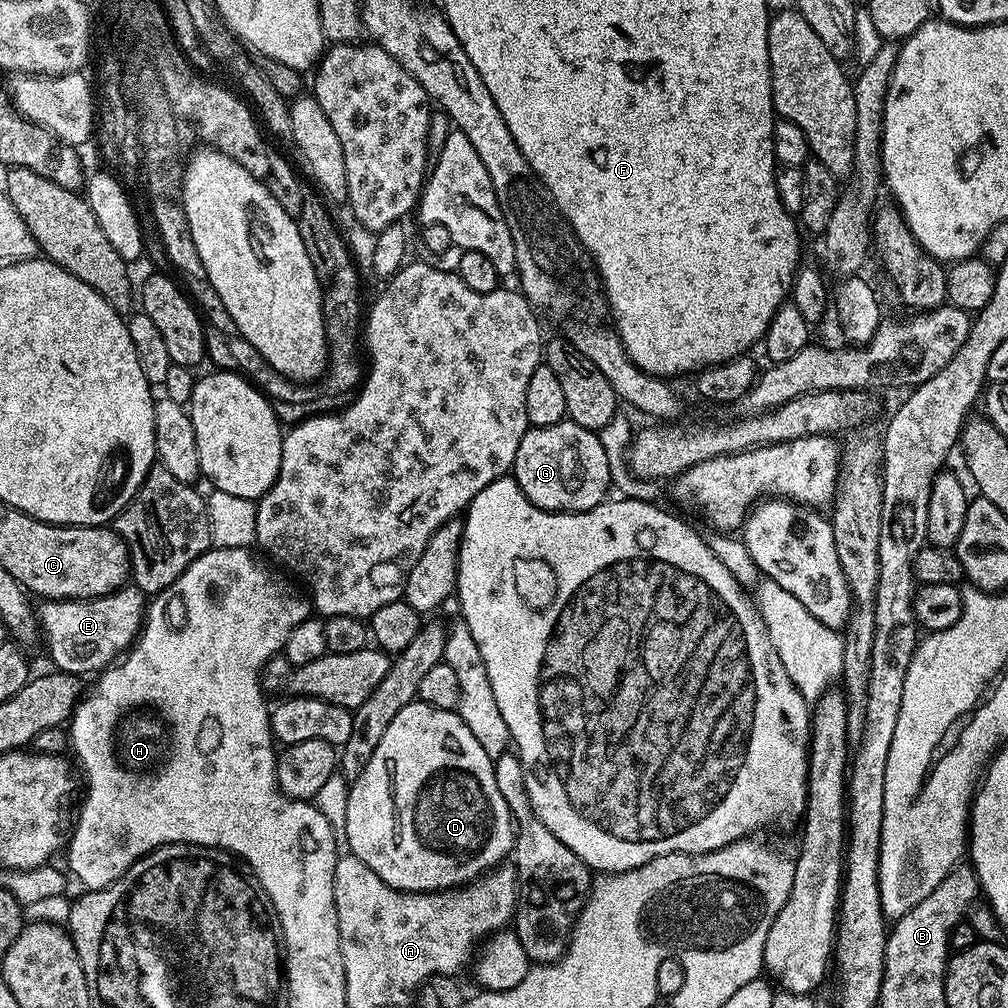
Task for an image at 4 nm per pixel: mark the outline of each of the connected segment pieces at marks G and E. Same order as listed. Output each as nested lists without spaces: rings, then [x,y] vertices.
[[[567,418],[550,426],[529,427],[510,472],[522,494],[544,512],[585,512],[603,504],[610,492],[610,466],[597,433]]]
[[[127,583],[123,588],[114,590],[105,596],[93,600],[44,600],[38,608],[38,632],[42,644],[48,647],[48,656],[61,672],[69,672],[72,676],[83,677],[84,672],[98,674],[136,642],[144,623],[146,611],[146,593],[134,583]]]

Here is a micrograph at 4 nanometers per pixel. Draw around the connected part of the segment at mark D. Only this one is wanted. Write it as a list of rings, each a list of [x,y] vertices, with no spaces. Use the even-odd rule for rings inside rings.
[[[418,698],[413,700],[411,704],[402,706],[402,710],[398,710],[398,714],[394,718],[394,722],[390,722],[390,726],[386,726],[386,734],[382,734],[382,742],[378,742],[378,750],[374,750],[374,758],[370,758],[370,762],[366,762],[366,770],[362,770],[362,774],[358,779],[351,781],[349,792],[349,802],[346,805],[346,838],[349,840],[349,850],[351,855],[358,857],[362,862],[366,862],[366,866],[370,866],[370,870],[374,870],[374,874],[378,874],[378,878],[382,878],[382,882],[386,882],[386,886],[390,886],[399,892],[442,892],[446,888],[454,888],[461,884],[469,884],[478,876],[483,876],[485,872],[505,863],[509,859],[514,843],[514,821],[510,810],[506,806],[506,798],[502,798],[502,794],[498,790],[498,782],[494,782],[494,766],[492,765],[493,757],[486,754],[486,750],[482,750],[482,745],[478,743],[478,738],[474,738],[474,734],[470,734],[470,726],[466,726],[466,722],[462,722],[459,711],[456,710],[438,710],[429,704],[423,704]]]

